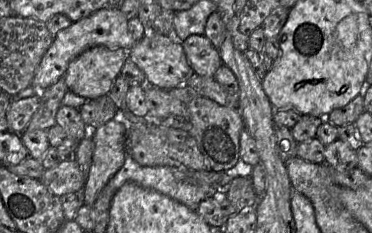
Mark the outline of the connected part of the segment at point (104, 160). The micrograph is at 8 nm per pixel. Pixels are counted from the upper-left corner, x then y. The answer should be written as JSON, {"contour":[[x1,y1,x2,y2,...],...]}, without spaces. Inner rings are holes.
{"contour":[[110,120,93,131,94,151,90,170,82,189,82,206,93,205,101,190,123,166,126,158,127,126]]}

